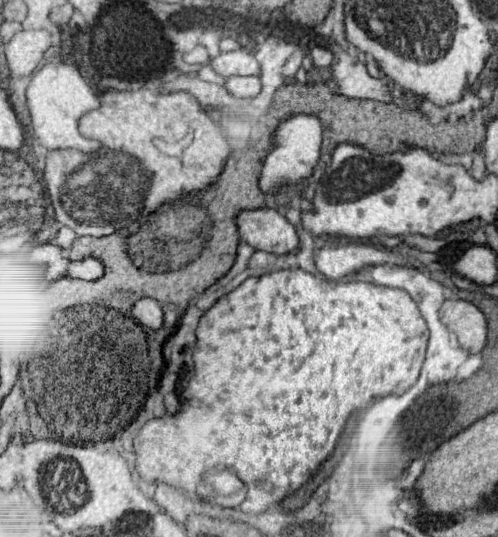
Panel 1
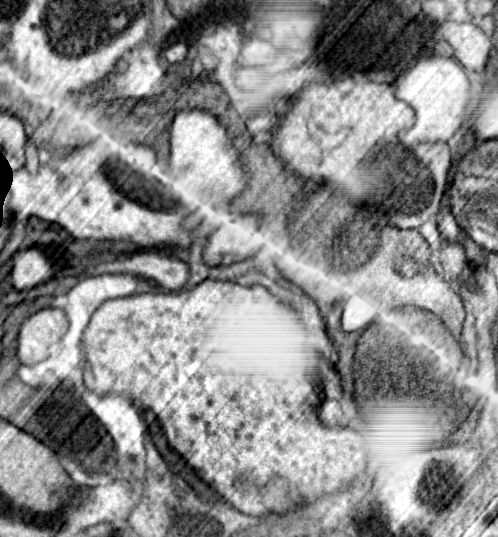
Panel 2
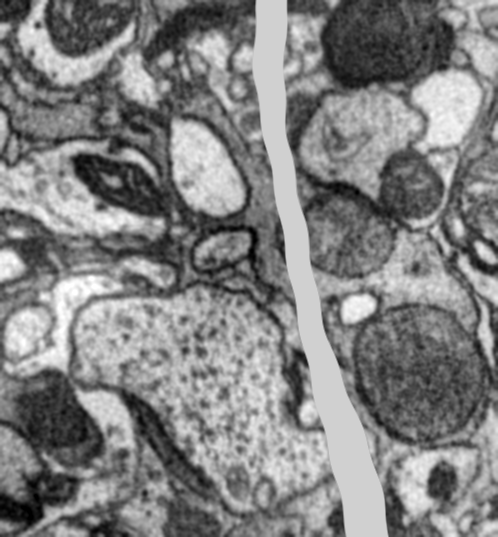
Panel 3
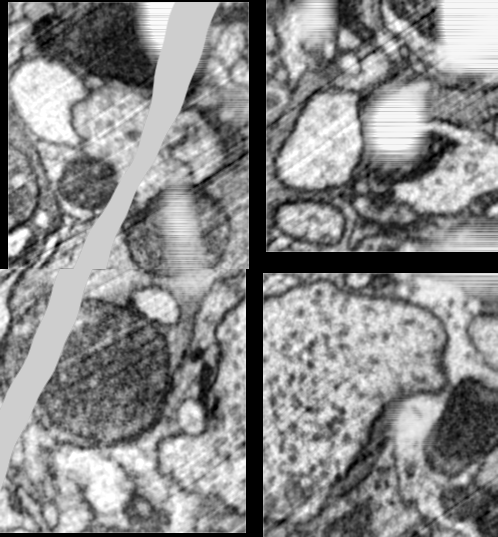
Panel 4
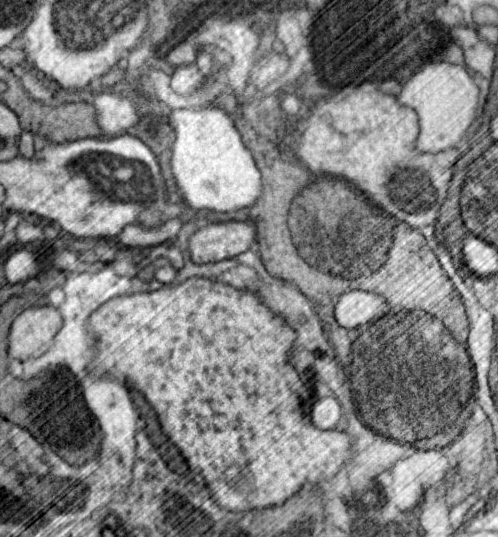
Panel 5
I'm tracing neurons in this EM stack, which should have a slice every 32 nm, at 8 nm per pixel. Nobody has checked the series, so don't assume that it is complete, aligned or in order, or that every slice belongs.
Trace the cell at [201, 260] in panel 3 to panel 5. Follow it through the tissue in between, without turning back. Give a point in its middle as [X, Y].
[211, 244]

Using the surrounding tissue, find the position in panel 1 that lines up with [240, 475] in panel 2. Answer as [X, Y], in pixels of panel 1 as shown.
[264, 475]

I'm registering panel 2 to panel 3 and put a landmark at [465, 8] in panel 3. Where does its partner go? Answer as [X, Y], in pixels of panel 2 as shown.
[450, 0]

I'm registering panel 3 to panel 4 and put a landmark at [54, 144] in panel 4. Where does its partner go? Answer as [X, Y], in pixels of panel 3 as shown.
[443, 153]

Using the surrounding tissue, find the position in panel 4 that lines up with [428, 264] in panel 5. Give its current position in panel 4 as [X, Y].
[66, 252]

